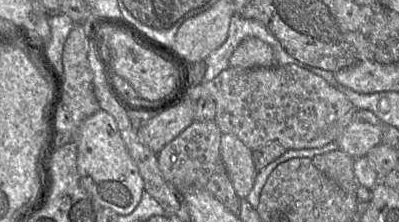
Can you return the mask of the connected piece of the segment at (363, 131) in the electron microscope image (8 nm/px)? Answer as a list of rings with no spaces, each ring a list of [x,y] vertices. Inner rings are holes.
[[[356,110],[350,123],[336,140],[339,150],[353,159],[365,157],[370,149],[381,144],[382,127],[383,123],[373,112]]]

